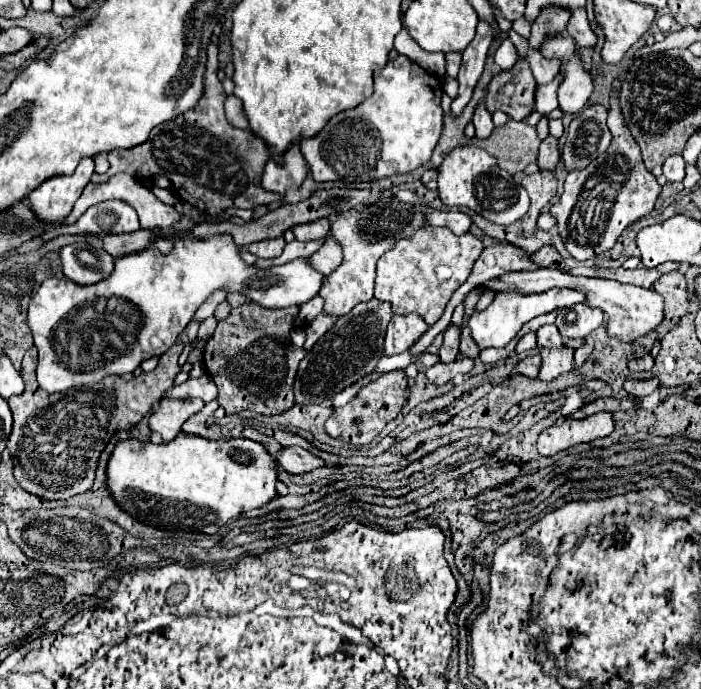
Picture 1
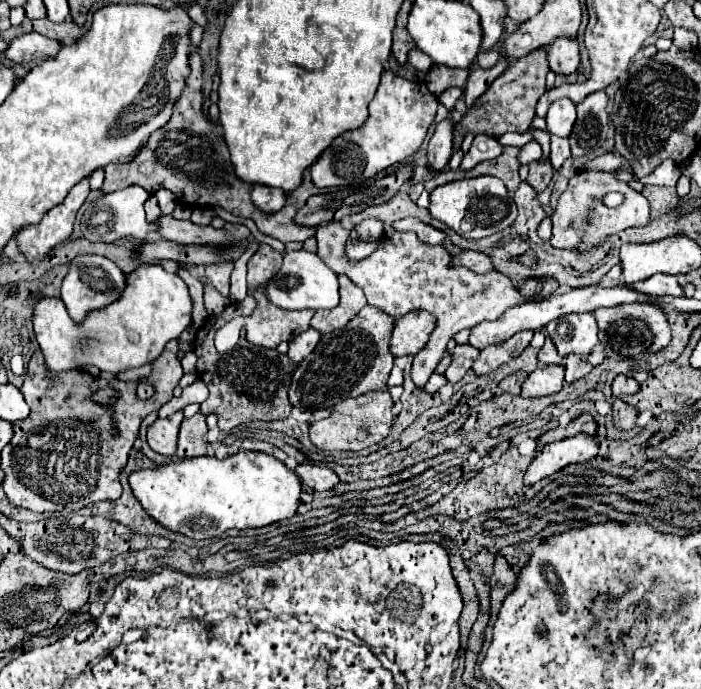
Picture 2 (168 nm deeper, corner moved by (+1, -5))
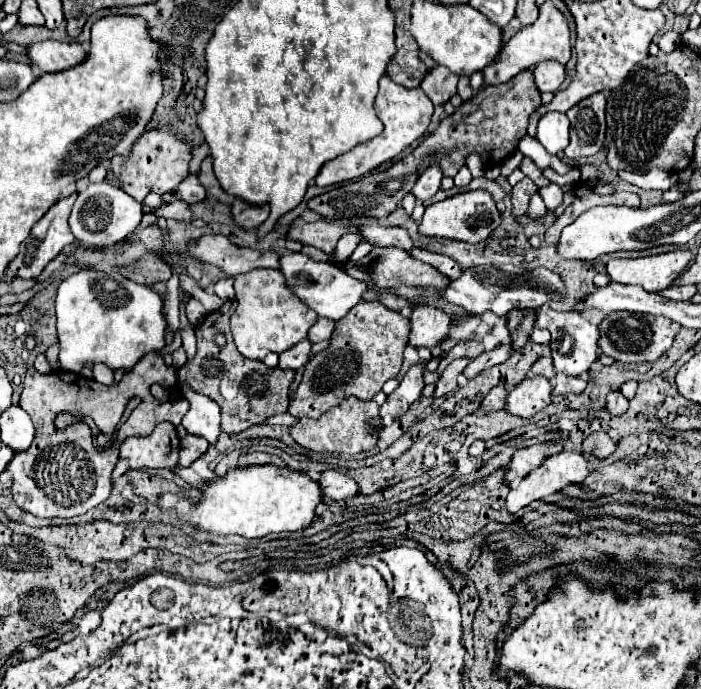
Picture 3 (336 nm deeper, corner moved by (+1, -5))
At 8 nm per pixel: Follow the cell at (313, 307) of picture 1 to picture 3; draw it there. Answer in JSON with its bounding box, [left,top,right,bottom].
[230,270,318,360]

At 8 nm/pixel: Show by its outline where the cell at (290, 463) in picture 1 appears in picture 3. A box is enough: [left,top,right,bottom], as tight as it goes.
[320,470,360,500]

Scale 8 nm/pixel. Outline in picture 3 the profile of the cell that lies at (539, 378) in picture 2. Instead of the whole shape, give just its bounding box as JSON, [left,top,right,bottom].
[506,376,552,418]

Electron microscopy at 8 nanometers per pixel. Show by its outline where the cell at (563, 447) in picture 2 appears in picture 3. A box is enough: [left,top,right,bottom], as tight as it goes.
[506,452,588,514]

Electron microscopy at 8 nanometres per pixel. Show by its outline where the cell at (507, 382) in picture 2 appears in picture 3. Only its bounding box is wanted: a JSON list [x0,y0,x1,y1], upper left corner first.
[480,386,508,412]

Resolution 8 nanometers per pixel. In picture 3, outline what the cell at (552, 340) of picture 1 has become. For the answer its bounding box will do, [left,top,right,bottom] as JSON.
[532,356,554,380]

